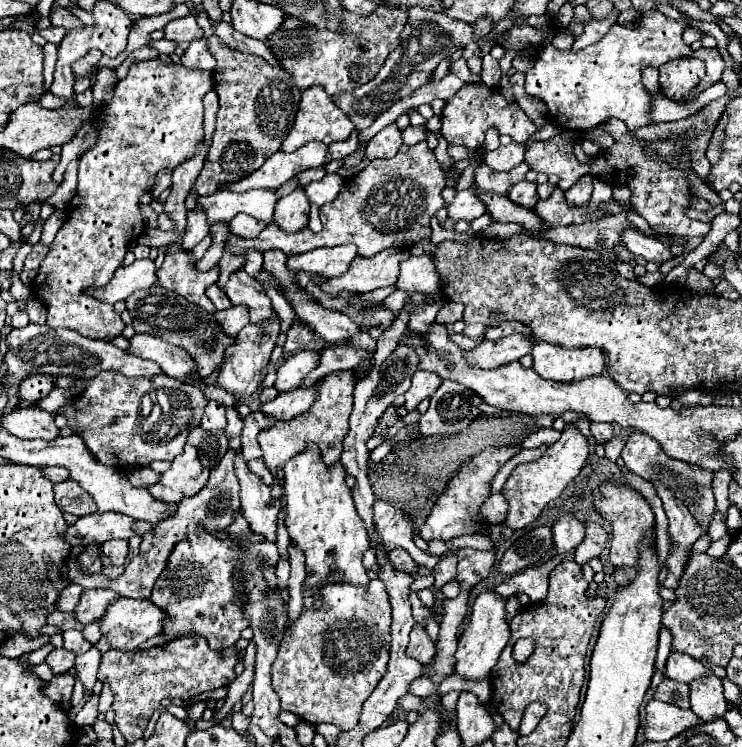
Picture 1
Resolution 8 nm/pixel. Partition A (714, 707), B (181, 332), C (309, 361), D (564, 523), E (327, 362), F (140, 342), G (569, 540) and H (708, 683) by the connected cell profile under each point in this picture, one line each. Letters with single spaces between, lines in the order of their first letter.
A H
B
C
D G
E
F

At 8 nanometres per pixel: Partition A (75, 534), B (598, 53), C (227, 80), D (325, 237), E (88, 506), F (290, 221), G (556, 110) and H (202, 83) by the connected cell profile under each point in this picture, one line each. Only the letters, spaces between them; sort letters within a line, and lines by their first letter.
A
B G
C
D
E
F
H

